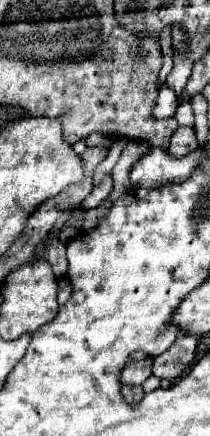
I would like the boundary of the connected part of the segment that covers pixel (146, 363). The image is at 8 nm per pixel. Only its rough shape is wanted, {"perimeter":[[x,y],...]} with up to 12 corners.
{"perimeter":[[153,359],[127,361],[121,383],[141,385]]}

